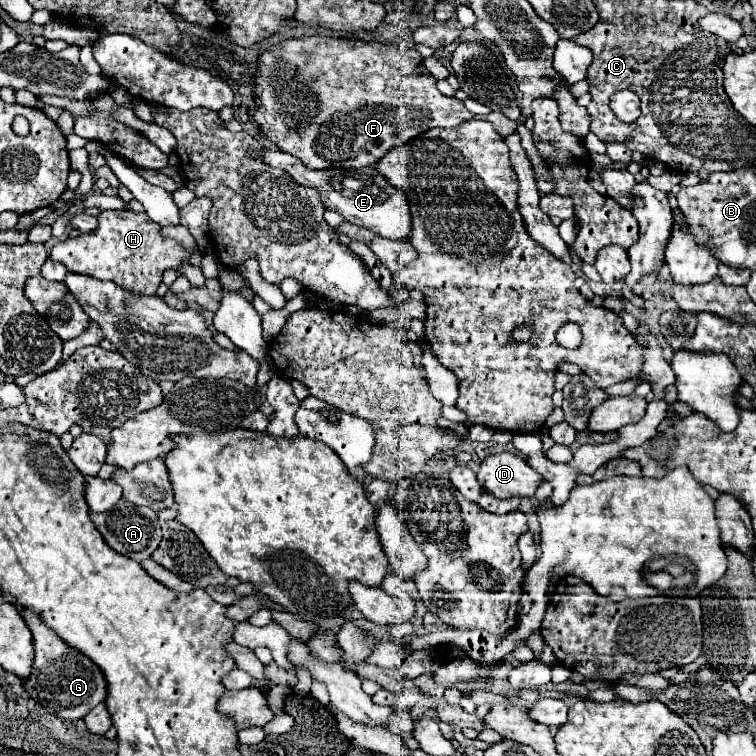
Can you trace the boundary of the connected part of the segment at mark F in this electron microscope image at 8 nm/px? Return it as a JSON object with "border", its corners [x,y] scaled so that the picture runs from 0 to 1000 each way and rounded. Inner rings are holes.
{"border":[[[401,49],[401,52],[380,52],[372,54],[366,60],[361,60],[361,65],[351,67],[343,75],[343,94],[340,94],[340,104],[337,104],[337,126],[340,126],[340,144],[335,152],[335,163],[337,168],[343,168],[351,181],[356,181],[372,200],[385,202],[390,208],[396,208],[406,221],[411,224],[464,224],[464,221],[485,221],[485,218],[496,218],[496,213],[501,213],[509,200],[533,192],[536,187],[562,176],[565,171],[573,168],[604,168],[612,160],[623,157],[626,152],[612,142],[612,136],[602,128],[589,128],[586,123],[581,123],[581,118],[575,115],[578,104],[570,102],[562,89],[557,94],[557,73],[546,65],[546,62],[525,62],[525,60],[509,60],[509,57],[499,57],[499,54],[478,54],[478,52],[451,52],[451,49]]]}

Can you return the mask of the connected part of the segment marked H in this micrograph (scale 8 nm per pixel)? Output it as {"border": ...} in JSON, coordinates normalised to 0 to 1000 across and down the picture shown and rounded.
{"border":[[[168,276],[136,279],[134,295],[126,306],[78,319],[65,332],[65,340],[83,348],[97,361],[155,372],[187,390],[202,390],[213,374],[216,358],[234,356],[239,345],[250,343],[250,332],[245,332],[234,319],[216,313],[210,308],[210,298],[197,292],[192,282]]]}

